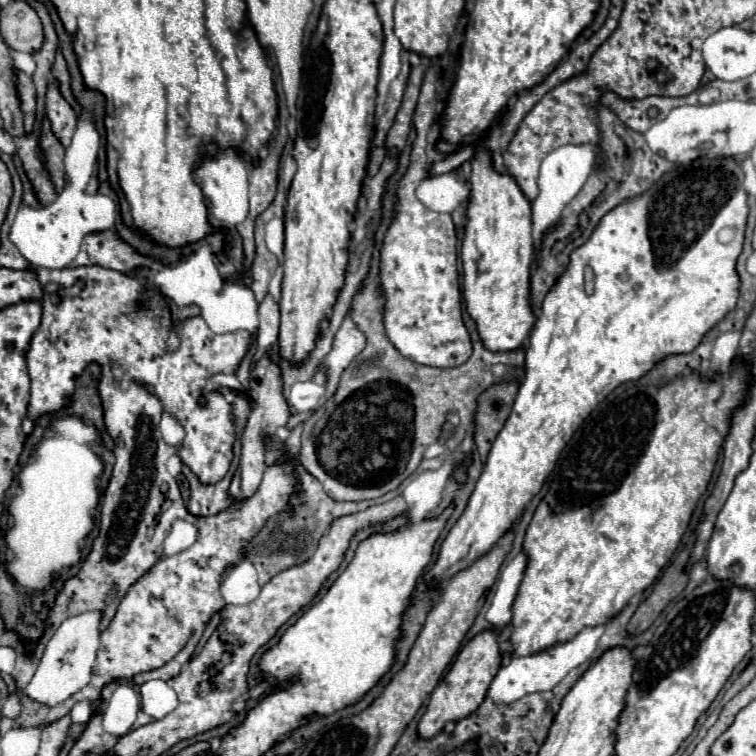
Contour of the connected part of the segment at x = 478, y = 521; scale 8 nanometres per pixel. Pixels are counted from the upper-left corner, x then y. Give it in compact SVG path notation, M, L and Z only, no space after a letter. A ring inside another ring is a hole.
M727 157L699 159L689 167L671 169L645 195L625 201L599 221L587 243L571 253L567 271L543 301L541 315L531 329L525 379L511 415L493 441L467 507L441 543L429 575L443 585L487 555L523 515L527 503L539 493L547 475L553 471L563 447L601 399L621 383L643 377L665 355L693 351L701 337L735 307L739 297L735 263L743 247L747 213L741 163ZM587 267L593 271L593 293L585 291Z

